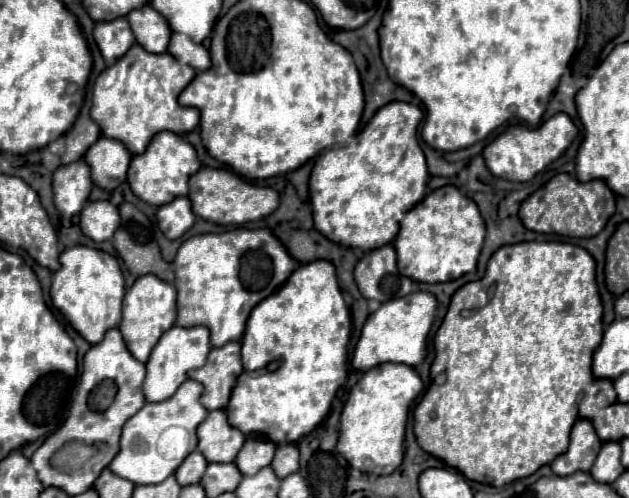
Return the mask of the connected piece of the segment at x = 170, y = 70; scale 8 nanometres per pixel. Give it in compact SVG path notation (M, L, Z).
M133 44L129 52L113 66L105 68L93 88L91 118L101 126L101 134L121 140L131 154L141 154L153 134L171 130L175 134L187 134L199 124L197 108L179 106L177 96L193 80L195 70L187 64L179 64L173 56L145 52L139 44Z

